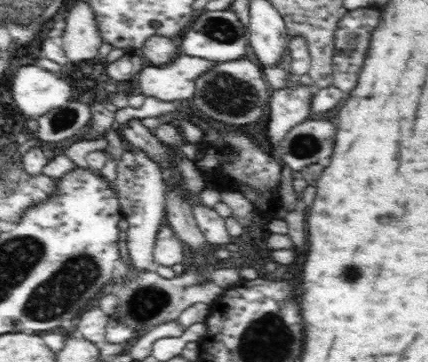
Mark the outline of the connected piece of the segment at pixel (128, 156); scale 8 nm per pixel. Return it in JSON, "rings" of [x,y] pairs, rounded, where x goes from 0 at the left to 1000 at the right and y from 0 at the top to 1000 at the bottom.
{"rings":[[[294,406],[283,439],[273,445],[269,525],[285,583],[294,594],[294,652],[299,652],[301,729],[318,751],[357,743],[360,696],[369,638],[386,613],[388,508],[376,459],[343,434],[341,420]]]}

